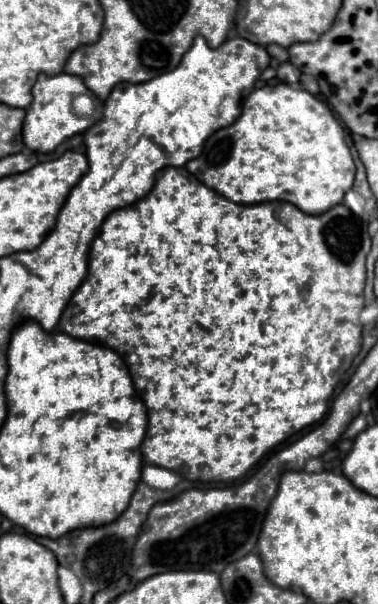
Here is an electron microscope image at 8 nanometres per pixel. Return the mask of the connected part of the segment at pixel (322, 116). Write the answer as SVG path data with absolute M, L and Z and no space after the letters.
M287 83L251 91L239 119L215 131L205 141L203 153L185 167L233 203L287 201L309 215L321 215L339 205L355 179L345 131L327 103Z

